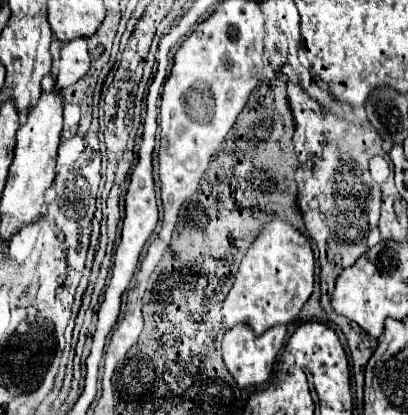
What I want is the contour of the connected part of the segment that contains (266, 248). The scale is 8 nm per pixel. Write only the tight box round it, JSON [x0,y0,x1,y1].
[223,219,313,333]

